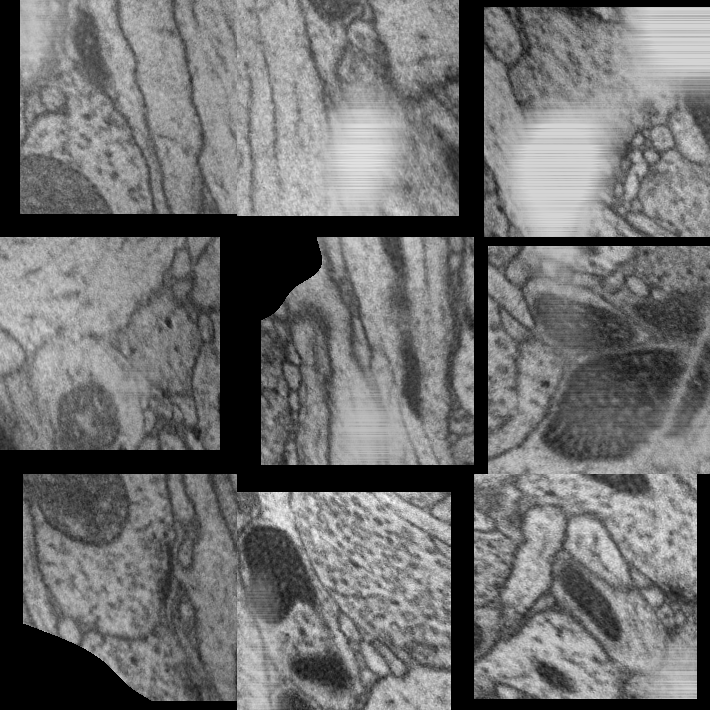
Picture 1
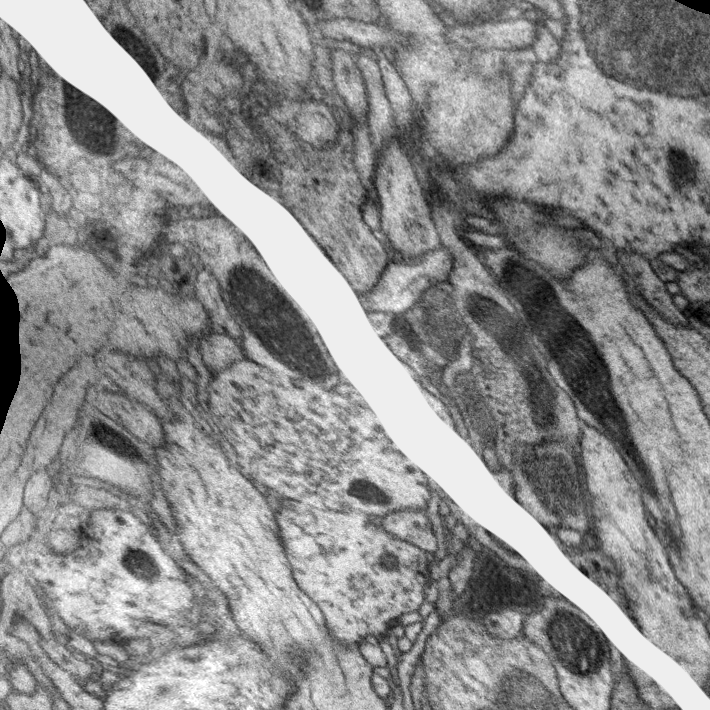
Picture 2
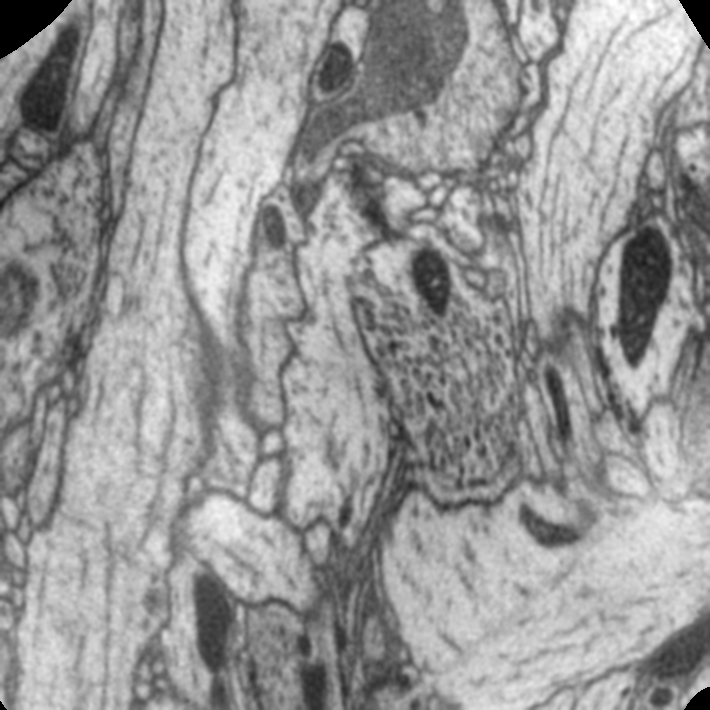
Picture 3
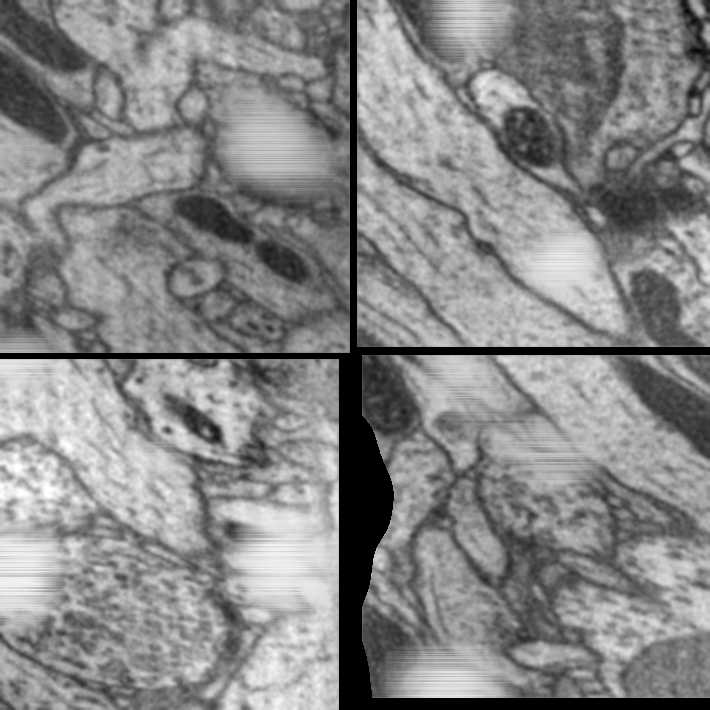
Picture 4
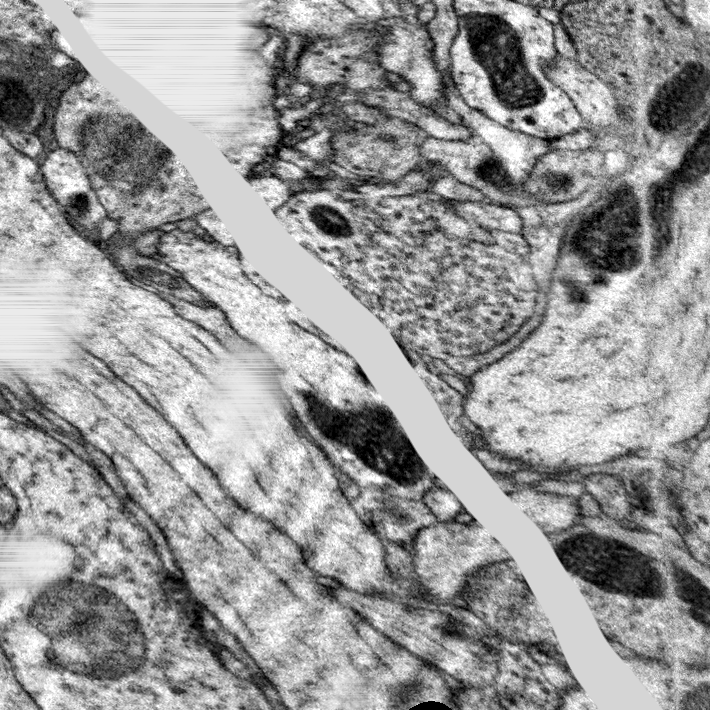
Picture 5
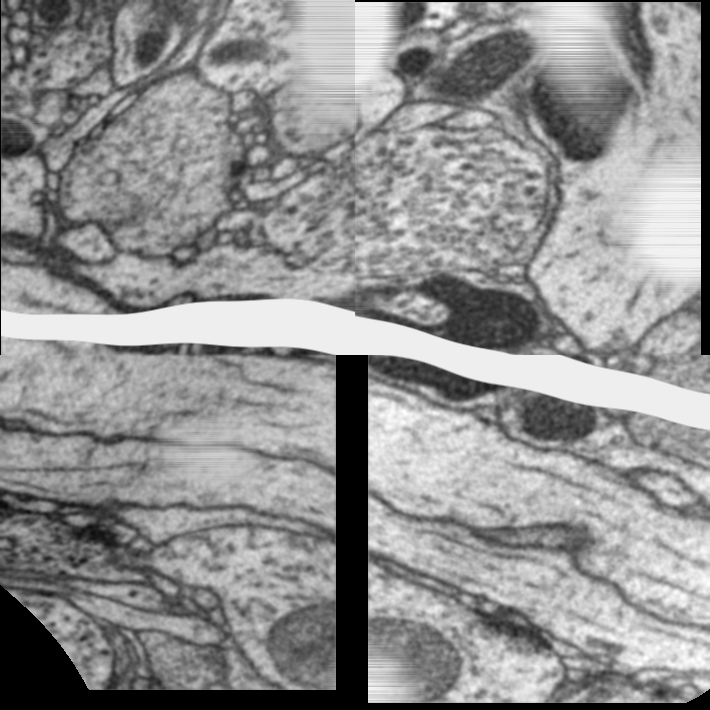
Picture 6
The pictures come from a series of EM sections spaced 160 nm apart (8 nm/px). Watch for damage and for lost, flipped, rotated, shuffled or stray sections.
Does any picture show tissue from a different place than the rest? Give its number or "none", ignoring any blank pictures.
none

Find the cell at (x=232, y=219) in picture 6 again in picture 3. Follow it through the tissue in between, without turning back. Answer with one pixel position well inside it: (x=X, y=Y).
(x=403, y=198)

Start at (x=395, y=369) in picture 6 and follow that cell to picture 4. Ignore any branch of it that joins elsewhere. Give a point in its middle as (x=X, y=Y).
(x=107, y=14)

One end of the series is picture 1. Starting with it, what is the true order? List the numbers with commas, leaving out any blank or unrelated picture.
1, 6, 5, 3, 4, 2

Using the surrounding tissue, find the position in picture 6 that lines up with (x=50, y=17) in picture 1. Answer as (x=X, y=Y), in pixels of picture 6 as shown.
(x=145, y=555)

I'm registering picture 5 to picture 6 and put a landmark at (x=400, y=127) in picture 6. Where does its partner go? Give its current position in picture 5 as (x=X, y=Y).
(x=436, y=205)

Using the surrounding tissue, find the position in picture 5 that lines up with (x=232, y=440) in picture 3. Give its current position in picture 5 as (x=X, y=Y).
(x=330, y=529)

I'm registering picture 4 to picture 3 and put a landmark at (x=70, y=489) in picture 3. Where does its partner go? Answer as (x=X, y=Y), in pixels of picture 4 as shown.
(x=27, y=227)

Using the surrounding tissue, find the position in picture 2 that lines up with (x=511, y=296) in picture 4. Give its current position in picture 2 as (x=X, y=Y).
(x=653, y=456)

